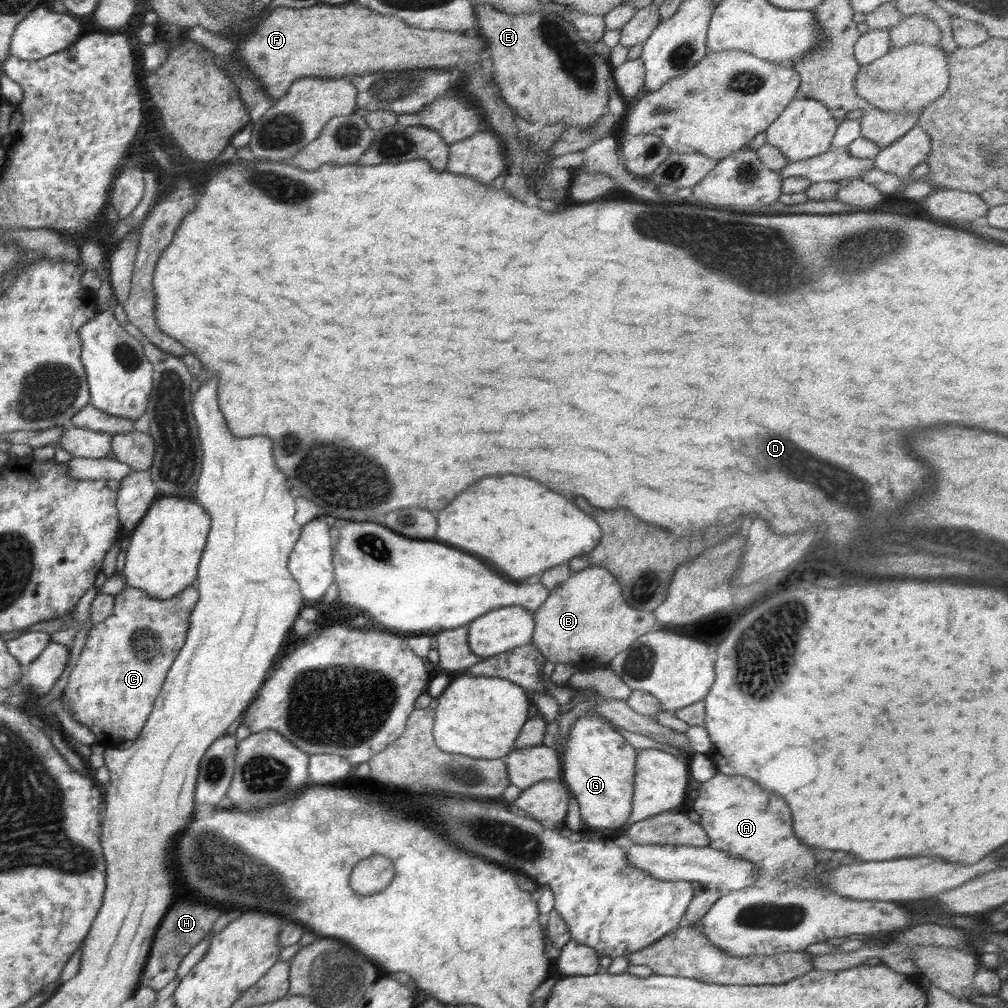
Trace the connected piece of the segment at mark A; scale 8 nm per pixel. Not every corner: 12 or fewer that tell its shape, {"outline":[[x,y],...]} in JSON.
{"outline":[[717,772],[693,810],[759,876],[695,925],[730,956],[912,926],[812,882],[786,802]]}

